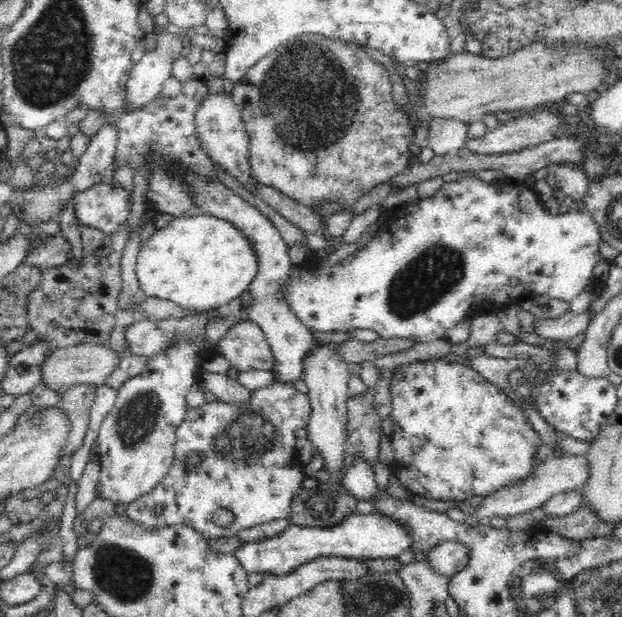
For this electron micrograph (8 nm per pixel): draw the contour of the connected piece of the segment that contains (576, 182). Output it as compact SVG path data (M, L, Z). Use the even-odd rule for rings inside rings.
M558 163L544 169L540 169L545 178L549 174L554 174L560 187L558 194L568 196L574 203L583 201L586 191L588 191L590 179L583 174L583 170L568 163Z

